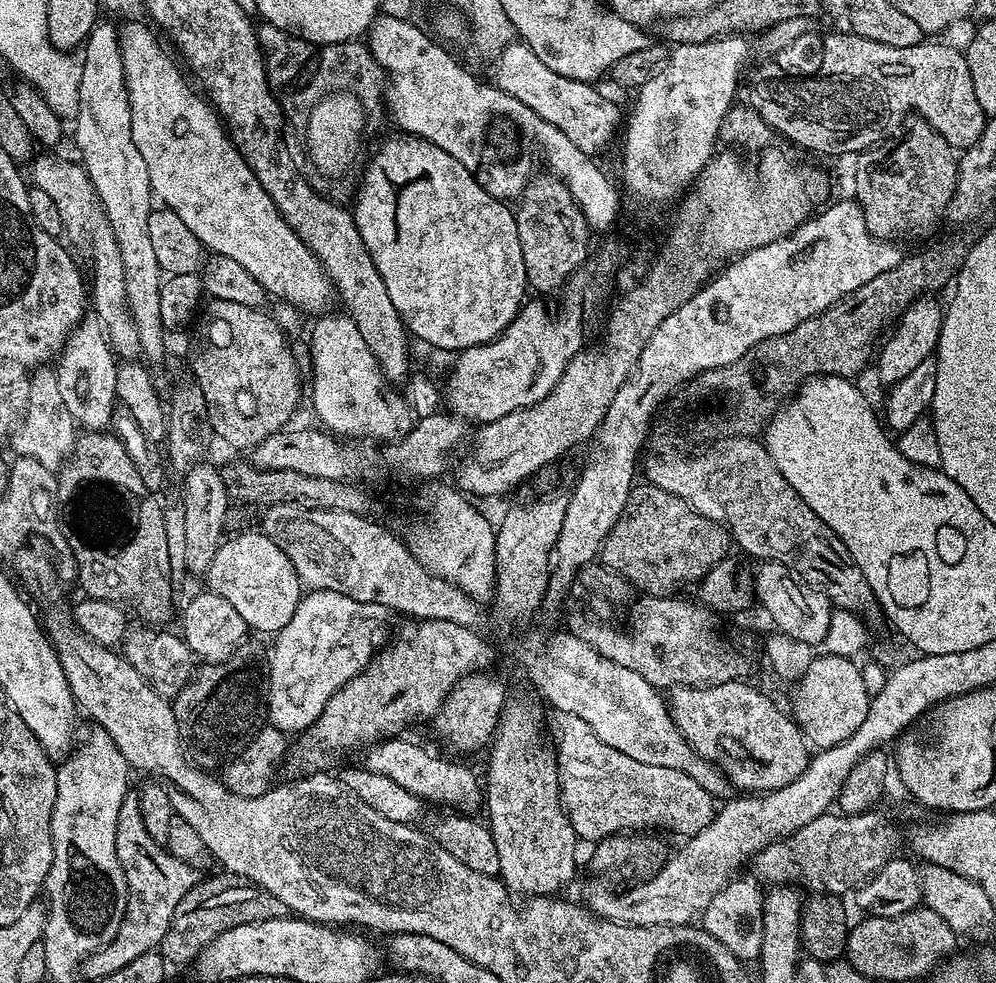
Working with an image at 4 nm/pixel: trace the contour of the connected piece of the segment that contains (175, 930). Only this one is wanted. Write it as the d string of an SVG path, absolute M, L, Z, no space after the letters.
M247 882L232 883L236 884L222 889L221 892L210 893L201 904L199 887L190 889L182 898L182 902L178 902L174 918L170 922L170 930L166 930L166 938L162 938L158 949L169 965L191 965L196 955L206 946L210 946L210 942L218 938L218 934L226 934L226 930L234 930L234 926L281 920L283 916L289 915L287 906L278 902L278 898L274 898L274 894L270 894L265 888L257 888Z

